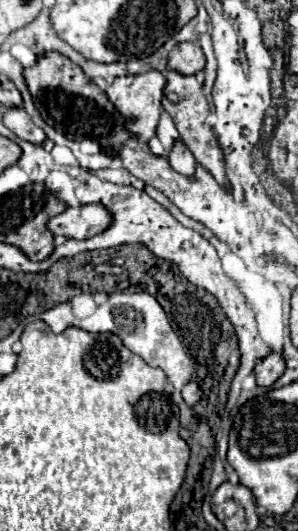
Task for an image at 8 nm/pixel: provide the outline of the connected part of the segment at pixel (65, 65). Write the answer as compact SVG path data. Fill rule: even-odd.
M54 51L44 53L42 57L38 57L38 61L32 67L24 69L24 79L42 119L60 133L64 123L64 135L68 139L82 141L88 137L88 139L96 139L102 147L120 149L120 143L132 137L124 129L122 117L108 101L106 93L98 89L92 83L92 79L88 79L84 71L78 65L74 65L68 57Z

